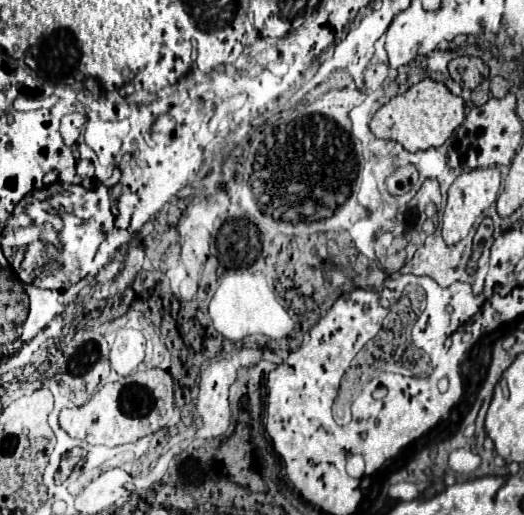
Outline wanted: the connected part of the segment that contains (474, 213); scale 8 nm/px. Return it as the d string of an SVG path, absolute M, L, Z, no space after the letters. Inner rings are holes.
M479 168L479 170L463 172L451 184L445 214L443 214L443 228L441 228L445 244L449 244L449 246L457 244L459 240L463 240L467 236L467 232L475 224L475 220L483 214L483 210L487 210L497 200L499 188L501 188L501 174L497 168Z

